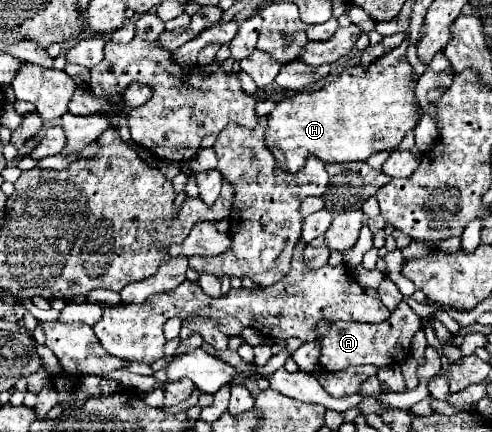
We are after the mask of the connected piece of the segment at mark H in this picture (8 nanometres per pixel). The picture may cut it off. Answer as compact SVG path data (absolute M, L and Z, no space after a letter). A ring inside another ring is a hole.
M405 43L397 49L385 53L369 67L349 67L335 81L317 91L301 91L289 99L277 103L269 113L269 125L265 131L265 143L273 151L277 165L285 171L299 171L303 167L307 153L315 155L327 163L343 161L365 161L369 155L379 151L393 151L401 139L415 129L419 123L419 107L415 105L415 73L405 59Z

